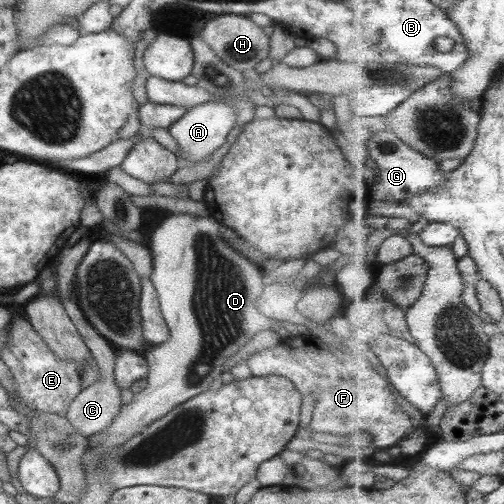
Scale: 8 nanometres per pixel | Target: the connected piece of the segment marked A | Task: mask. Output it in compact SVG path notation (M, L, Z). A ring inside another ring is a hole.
M205 102L189 107L177 121L173 122L167 132L177 144L176 157L179 159L179 168L191 166L194 162L207 159L226 141L225 138L237 121L237 110L229 104Z

